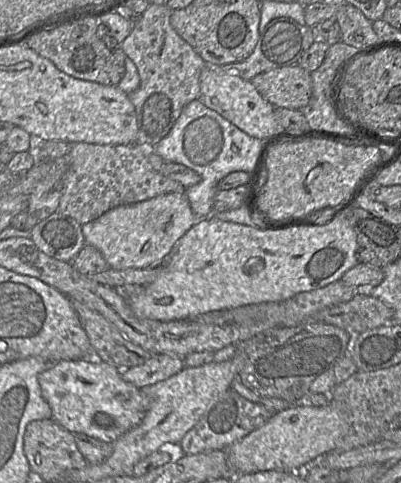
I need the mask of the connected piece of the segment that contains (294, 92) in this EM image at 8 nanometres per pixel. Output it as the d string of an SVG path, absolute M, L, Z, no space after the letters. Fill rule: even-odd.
M299 64L259 73L251 83L274 107L300 109L311 96L311 72Z

